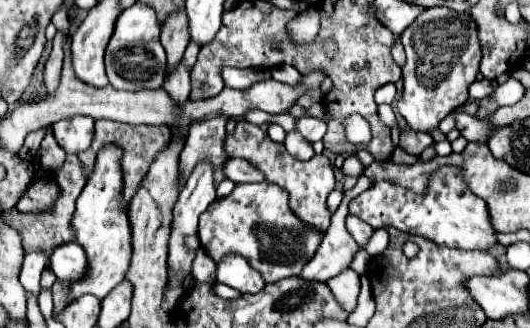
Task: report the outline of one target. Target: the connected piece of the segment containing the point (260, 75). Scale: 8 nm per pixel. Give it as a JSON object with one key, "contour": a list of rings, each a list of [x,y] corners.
{"contour":[[[224,68],[222,70],[222,78],[224,84],[230,88],[250,88],[252,84],[264,80],[264,78],[272,78],[270,70],[260,70],[260,68]]]}

